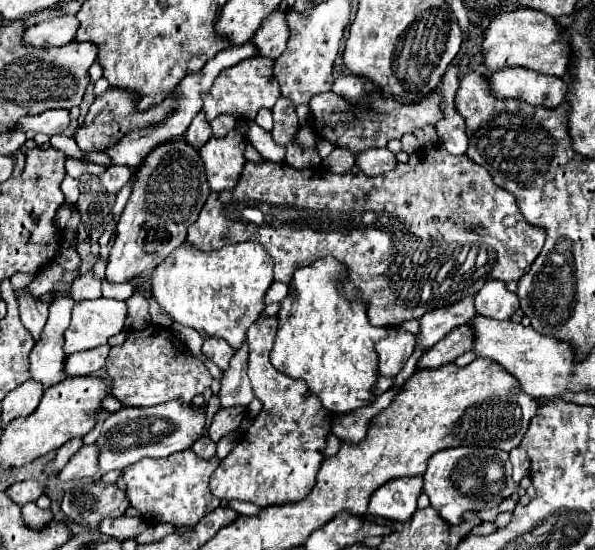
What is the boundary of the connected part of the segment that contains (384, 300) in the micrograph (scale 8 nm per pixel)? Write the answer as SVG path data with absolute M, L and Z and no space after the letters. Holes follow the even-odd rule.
M426 146L426 148L420 148L416 150L414 154L410 154L410 160L406 164L398 164L394 170L386 172L386 174L380 174L380 176L366 176L366 174L352 174L352 172L346 172L346 174L334 174L334 172L328 172L324 168L304 168L304 170L296 170L292 166L288 166L286 162L270 162L270 160L262 160L262 162L246 162L244 166L244 174L240 174L240 182L236 184L236 190L224 190L220 194L216 192L210 192L208 196L208 202L204 204L204 208L200 210L200 216L198 220L190 226L188 230L188 238L186 242L196 246L198 250L204 250L204 252L210 252L210 250L218 250L222 246L228 246L228 244L238 244L238 242L250 242L250 240L256 240L260 242L266 252L272 256L274 260L274 280L278 282L284 282L284 284L292 284L292 274L296 268L300 266L308 266L312 262L316 262L318 258L326 258L328 254L338 258L338 262L342 262L346 266L346 278L338 284L340 288L340 294L348 296L348 300L352 300L352 296L356 292L358 298L366 304L366 314L370 318L370 324L372 326L390 326L390 324L400 324L404 320L414 320L414 318L420 318L424 316L428 310L434 310L434 308L440 308L440 306L450 306L454 302L460 302L464 296L468 294L476 294L484 282L488 280L502 280L502 282L512 282L512 280L518 280L524 272L530 270L532 262L536 260L536 256L540 254L542 246L544 246L544 228L536 228L536 226L530 226L518 206L516 206L516 200L510 192L502 190L500 186L496 186L492 182L492 176L476 162L472 162L466 154L464 156L452 156L450 152L446 152L442 146ZM244 208L258 208L262 212L262 222L260 224L254 224L254 222L248 222L244 220L242 216L242 210Z

